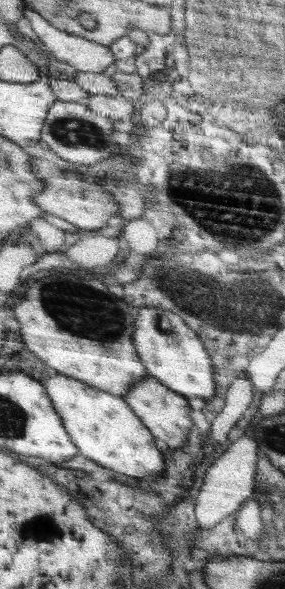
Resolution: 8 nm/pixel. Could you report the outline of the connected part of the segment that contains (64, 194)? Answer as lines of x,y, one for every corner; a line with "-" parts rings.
68,173
67,180
54,176
48,178
47,188
34,197
35,203
39,203
49,213
65,218
81,229
102,230
107,228
110,220
121,212
121,203
115,199
113,192
105,190
103,186
97,186
97,183
89,184
83,178
81,178
81,194
79,194
79,180
77,180
79,175
71,176
71,173

